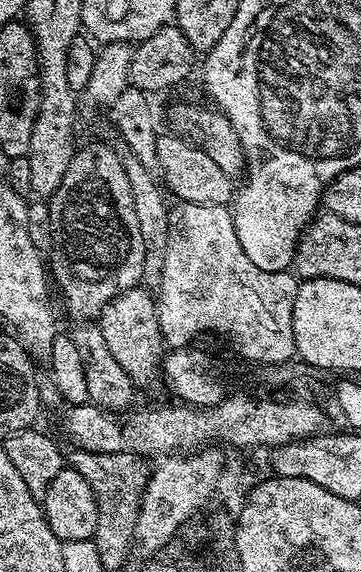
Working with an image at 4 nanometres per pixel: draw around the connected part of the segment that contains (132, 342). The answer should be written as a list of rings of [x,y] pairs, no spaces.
[[[146,286],[130,287],[128,291],[120,291],[110,303],[103,307],[102,315],[98,316],[97,325],[105,337],[105,345],[109,345],[109,350],[113,352],[113,357],[129,373],[129,377],[136,385],[147,383],[155,374],[160,374],[161,364],[165,359],[165,344],[163,334],[159,328],[159,308],[157,299]]]

